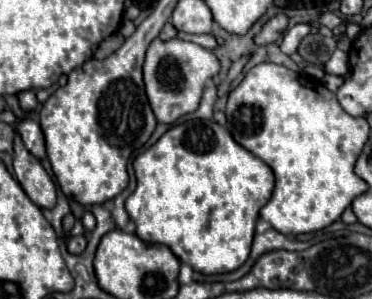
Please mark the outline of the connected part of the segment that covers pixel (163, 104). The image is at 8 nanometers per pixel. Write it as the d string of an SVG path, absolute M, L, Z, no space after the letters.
M153 39L147 49L143 75L145 75L147 99L151 103L157 121L173 123L179 117L193 113L201 101L205 83L213 79L219 71L221 71L221 63L217 55L197 43L183 39L171 39L171 41Z

